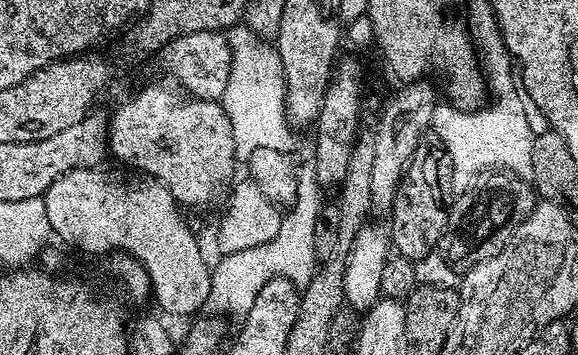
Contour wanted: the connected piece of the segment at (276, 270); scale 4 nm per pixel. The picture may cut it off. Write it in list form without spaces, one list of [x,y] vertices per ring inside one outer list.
[[[308,145],[302,157],[294,165],[297,191],[290,210],[281,221],[281,227],[274,238],[262,245],[242,251],[223,254],[211,270],[210,293],[204,302],[207,314],[222,317],[228,313],[243,316],[248,313],[263,285],[282,278],[289,279],[297,288],[304,288],[313,279],[318,269],[318,256],[314,249],[315,222],[324,204],[324,189],[318,181],[318,157],[315,146]]]

